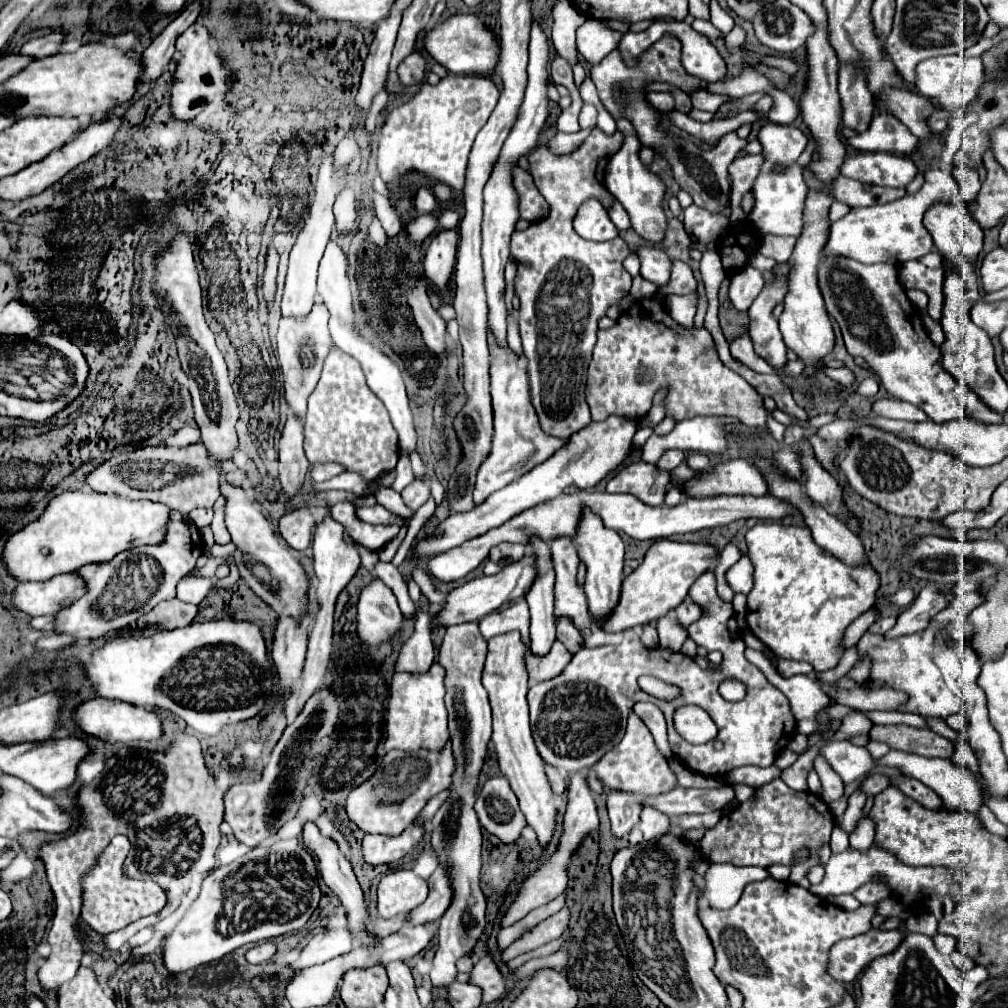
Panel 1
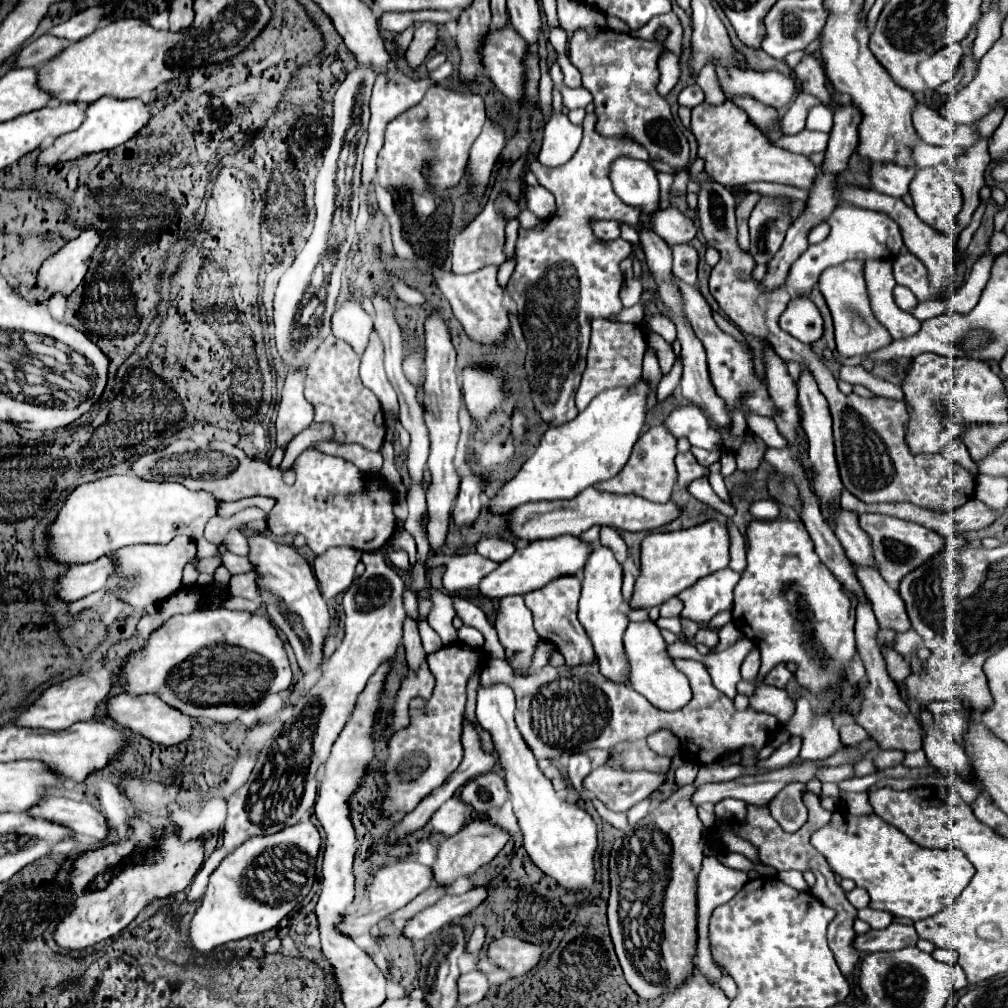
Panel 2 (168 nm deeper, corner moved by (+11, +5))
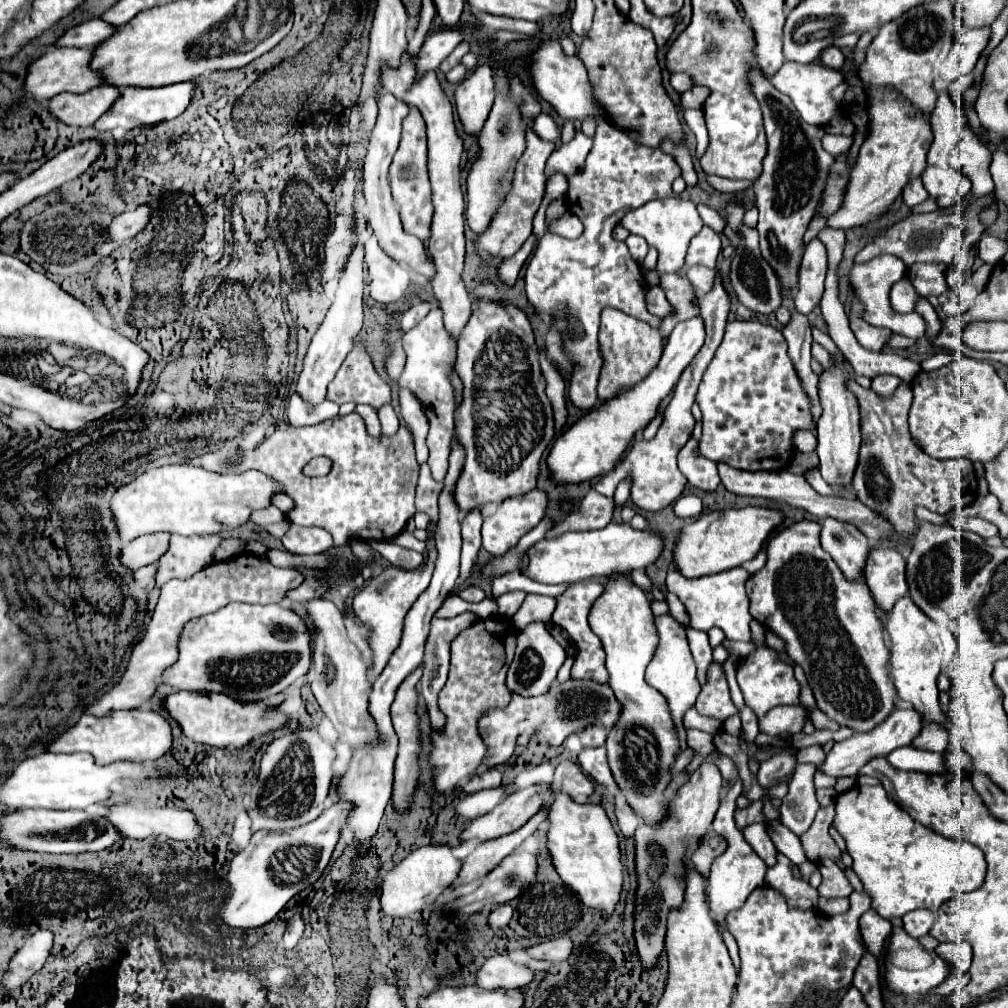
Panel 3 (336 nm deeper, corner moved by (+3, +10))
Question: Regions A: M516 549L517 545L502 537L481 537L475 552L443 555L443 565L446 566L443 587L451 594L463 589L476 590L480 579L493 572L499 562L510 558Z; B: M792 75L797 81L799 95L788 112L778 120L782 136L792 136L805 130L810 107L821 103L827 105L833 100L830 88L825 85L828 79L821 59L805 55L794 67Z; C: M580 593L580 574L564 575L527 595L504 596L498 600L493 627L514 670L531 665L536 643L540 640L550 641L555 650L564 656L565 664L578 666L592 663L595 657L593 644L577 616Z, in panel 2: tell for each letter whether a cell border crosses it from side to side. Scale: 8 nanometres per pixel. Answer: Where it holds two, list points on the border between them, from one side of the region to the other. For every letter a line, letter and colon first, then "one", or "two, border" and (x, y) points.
A: two, border (475, 551), (487, 557), (498, 562)
B: two, border (798, 91), (801, 90), (813, 94), (821, 102)
C: two, border (523, 595), (523, 601), (532, 616), (532, 627), (541, 639)

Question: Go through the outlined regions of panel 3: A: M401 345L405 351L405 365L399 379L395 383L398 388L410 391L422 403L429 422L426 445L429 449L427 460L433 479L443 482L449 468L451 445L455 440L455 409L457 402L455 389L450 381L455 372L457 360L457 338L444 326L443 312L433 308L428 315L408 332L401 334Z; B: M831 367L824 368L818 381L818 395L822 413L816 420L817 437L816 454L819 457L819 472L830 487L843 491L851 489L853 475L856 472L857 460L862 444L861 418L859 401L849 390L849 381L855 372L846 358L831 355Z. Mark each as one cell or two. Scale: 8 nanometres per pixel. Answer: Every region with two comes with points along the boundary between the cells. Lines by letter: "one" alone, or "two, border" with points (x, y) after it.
A: one
B: one

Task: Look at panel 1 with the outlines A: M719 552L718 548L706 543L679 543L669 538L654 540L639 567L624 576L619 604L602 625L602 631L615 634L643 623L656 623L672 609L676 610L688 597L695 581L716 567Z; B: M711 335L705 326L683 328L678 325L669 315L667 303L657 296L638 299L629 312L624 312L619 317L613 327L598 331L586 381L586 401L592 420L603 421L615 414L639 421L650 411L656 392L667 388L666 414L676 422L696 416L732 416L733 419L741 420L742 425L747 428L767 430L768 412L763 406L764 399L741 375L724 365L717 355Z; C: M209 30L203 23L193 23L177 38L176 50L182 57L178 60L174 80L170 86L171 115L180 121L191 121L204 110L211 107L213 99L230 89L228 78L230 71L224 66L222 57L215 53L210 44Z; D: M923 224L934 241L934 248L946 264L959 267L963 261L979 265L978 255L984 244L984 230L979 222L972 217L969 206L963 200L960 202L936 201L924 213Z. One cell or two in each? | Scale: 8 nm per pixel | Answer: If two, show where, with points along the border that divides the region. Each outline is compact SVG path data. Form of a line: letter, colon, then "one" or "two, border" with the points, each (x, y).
A: one
B: one
C: one
D: one

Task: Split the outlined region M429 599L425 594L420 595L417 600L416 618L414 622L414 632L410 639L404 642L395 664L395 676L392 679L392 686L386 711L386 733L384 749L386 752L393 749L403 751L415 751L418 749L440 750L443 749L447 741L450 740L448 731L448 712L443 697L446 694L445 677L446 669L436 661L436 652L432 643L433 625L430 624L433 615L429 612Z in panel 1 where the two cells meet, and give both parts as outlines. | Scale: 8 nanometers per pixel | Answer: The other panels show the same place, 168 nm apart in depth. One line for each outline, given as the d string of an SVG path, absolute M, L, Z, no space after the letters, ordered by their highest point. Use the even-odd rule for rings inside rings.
M425 594L417 600L414 632L410 639L404 642L395 664L396 672L423 673L436 660L436 652L432 643L433 625L430 624L433 615L429 612L429 599Z
M435 660L423 673L395 672L386 711L386 733L384 749L415 751L418 749L440 750L450 740L448 712L443 697L446 669Z

